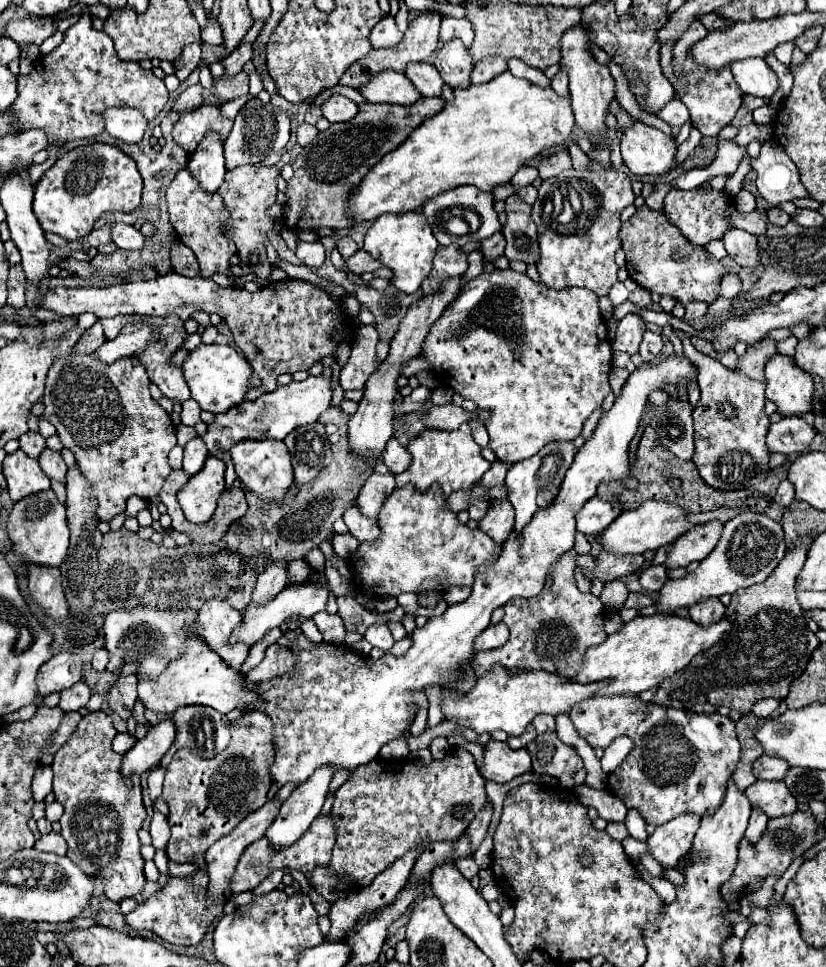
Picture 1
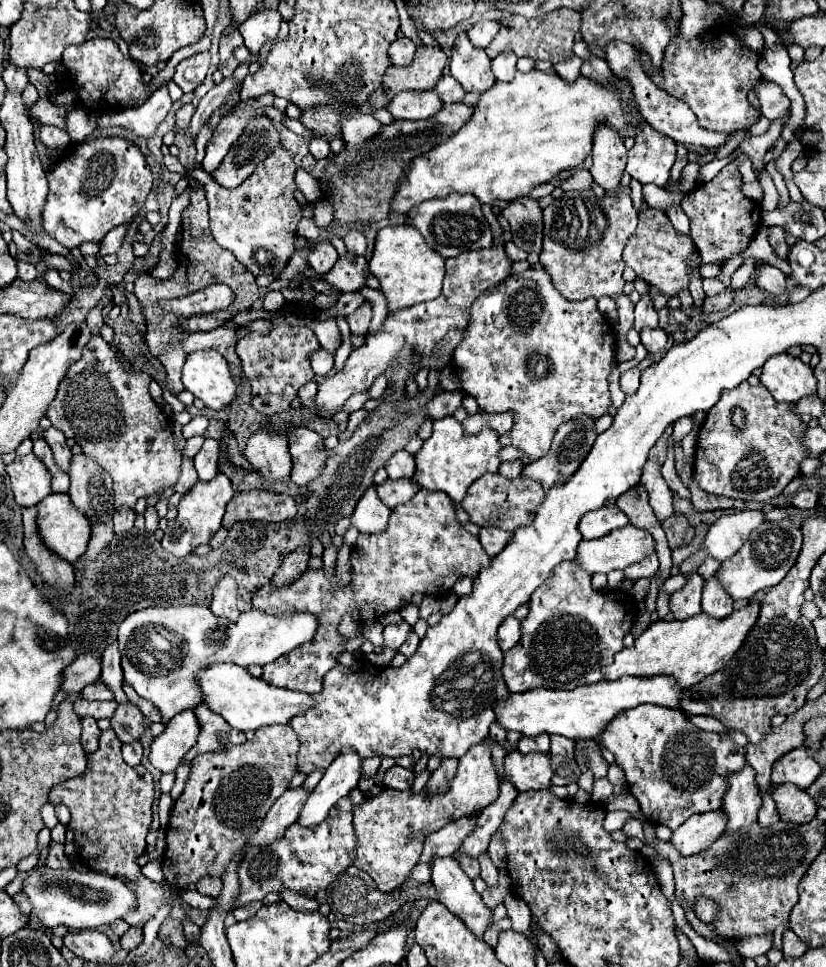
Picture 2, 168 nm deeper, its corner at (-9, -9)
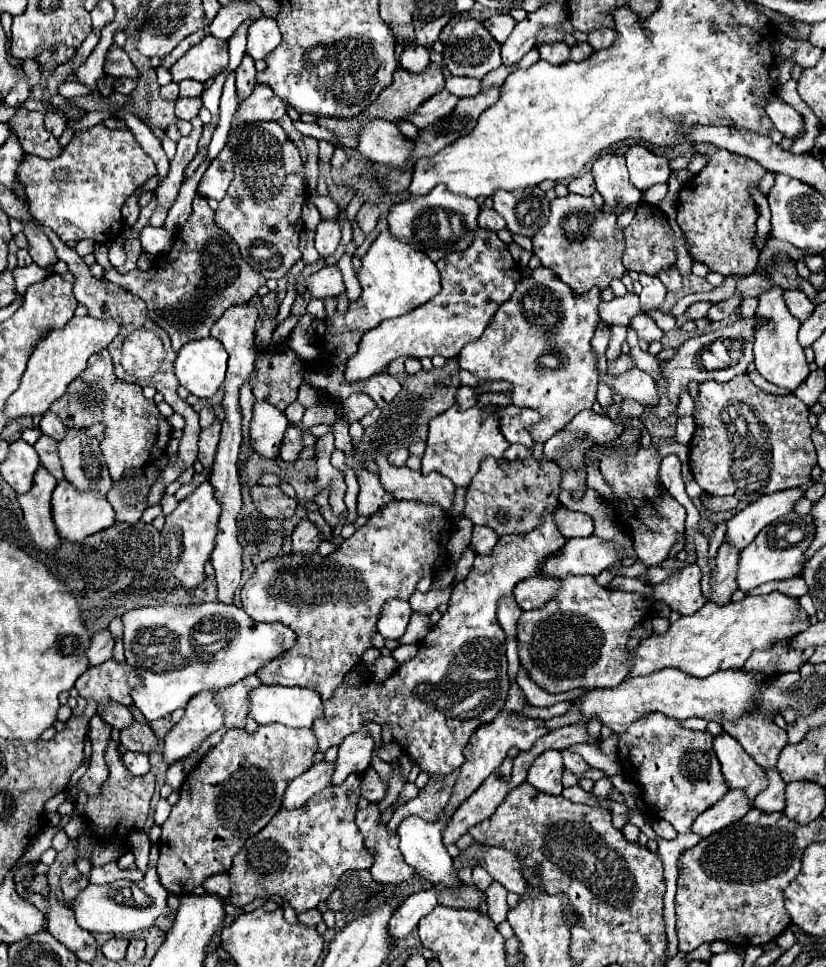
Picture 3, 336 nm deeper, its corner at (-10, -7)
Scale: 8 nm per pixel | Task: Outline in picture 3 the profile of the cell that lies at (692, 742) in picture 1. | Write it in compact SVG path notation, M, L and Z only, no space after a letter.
M650 713L646 719L632 723L626 733L620 735L618 759L622 763L624 775L642 787L642 799L648 807L648 813L668 821L678 833L688 833L694 819L712 807L720 797L730 789L720 771L720 761L712 749L712 735L708 731L690 731L680 727L680 721L674 721L662 713Z

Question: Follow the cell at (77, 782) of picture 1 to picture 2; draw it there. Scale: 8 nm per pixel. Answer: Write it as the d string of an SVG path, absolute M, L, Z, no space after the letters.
M107 729L99 737L99 749L89 755L89 765L85 773L75 779L59 783L49 793L49 803L63 803L71 811L69 829L75 835L75 845L79 847L79 861L93 869L105 871L111 877L125 881L129 889L137 895L137 907L123 921L129 925L145 925L161 907L165 895L159 883L153 883L141 873L137 857L147 849L145 835L151 825L151 803L153 803L153 777L143 765L129 767L121 759L121 741L113 729Z

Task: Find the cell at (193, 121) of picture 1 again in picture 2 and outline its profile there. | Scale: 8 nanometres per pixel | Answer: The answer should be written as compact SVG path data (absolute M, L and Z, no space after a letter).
M189 103L189 105L183 105L179 111L177 111L177 125L187 131L189 129L189 121L191 121L191 115L193 115L195 107Z

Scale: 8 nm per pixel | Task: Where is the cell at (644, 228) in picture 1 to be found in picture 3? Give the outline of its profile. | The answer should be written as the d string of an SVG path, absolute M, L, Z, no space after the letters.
M650 203L638 205L632 223L624 229L624 241L626 241L626 251L622 255L622 263L628 271L658 275L658 271L668 269L670 265L676 263L676 247L670 235L668 219L656 205L650 205Z

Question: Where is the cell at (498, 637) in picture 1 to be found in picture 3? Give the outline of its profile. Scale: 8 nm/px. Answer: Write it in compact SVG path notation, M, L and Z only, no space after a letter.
M514 595L502 597L502 601L498 601L498 621L506 635L512 635L512 637L516 635L516 621L520 615L522 615L522 609L514 601Z

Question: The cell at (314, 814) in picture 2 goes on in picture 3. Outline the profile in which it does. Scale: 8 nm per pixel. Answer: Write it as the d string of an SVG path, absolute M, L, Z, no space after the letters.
M362 727L358 733L348 735L340 745L332 785L340 785L350 773L364 773L370 767L372 749L374 749L374 737L366 727Z

